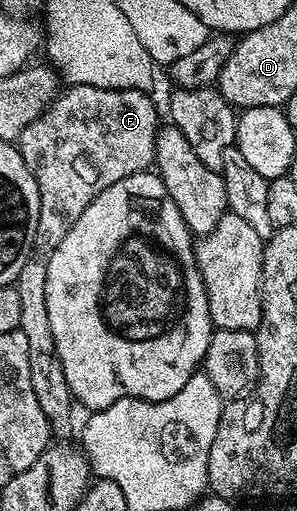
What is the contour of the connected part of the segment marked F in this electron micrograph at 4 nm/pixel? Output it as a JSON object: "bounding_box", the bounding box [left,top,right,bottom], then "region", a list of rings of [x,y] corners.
{"bounding_box":[16,85,160,255],"region":[[[73,85],[63,88],[51,101],[49,107],[41,113],[18,137],[16,142],[20,155],[28,168],[34,170],[34,178],[40,191],[40,215],[36,223],[34,249],[39,254],[49,255],[64,235],[84,215],[84,207],[96,199],[101,189],[120,183],[120,179],[133,173],[145,173],[154,165],[156,135],[160,128],[158,109],[149,92],[138,89],[108,90],[104,87]]]}

